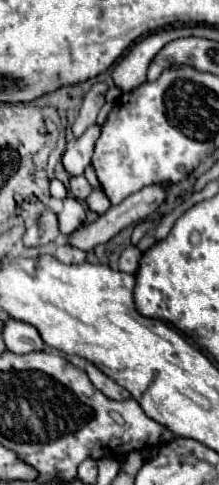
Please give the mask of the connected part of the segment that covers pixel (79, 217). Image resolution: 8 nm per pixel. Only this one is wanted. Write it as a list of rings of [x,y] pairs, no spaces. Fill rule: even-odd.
[[[67,197],[63,201],[63,211],[59,213],[59,229],[65,237],[69,237],[75,229],[79,229],[85,223],[85,209],[81,203],[73,197]]]

